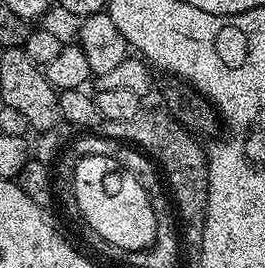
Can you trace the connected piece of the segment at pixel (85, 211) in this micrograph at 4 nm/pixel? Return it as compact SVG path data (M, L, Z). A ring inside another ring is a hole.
M85 155L74 163L71 190L75 193L75 206L87 226L111 246L126 252L149 250L157 236L157 216L151 198L141 188L137 176L109 156Z

